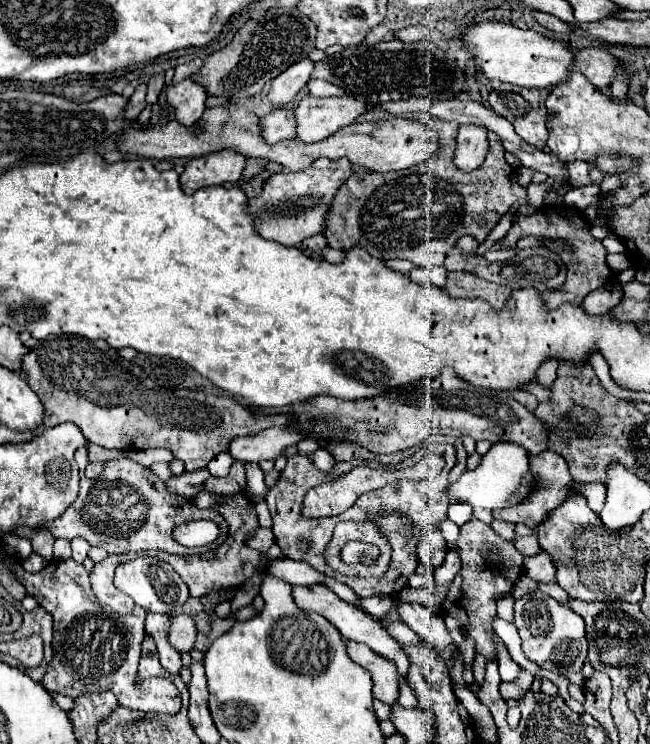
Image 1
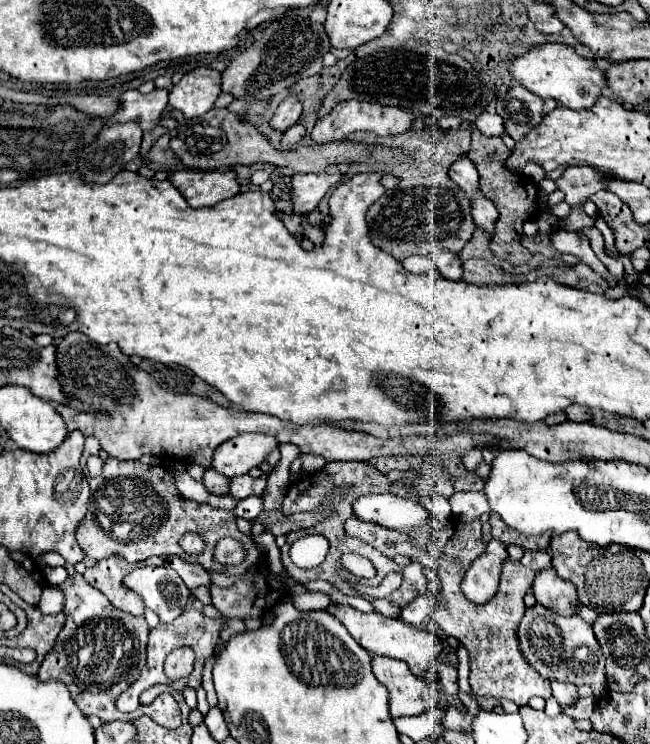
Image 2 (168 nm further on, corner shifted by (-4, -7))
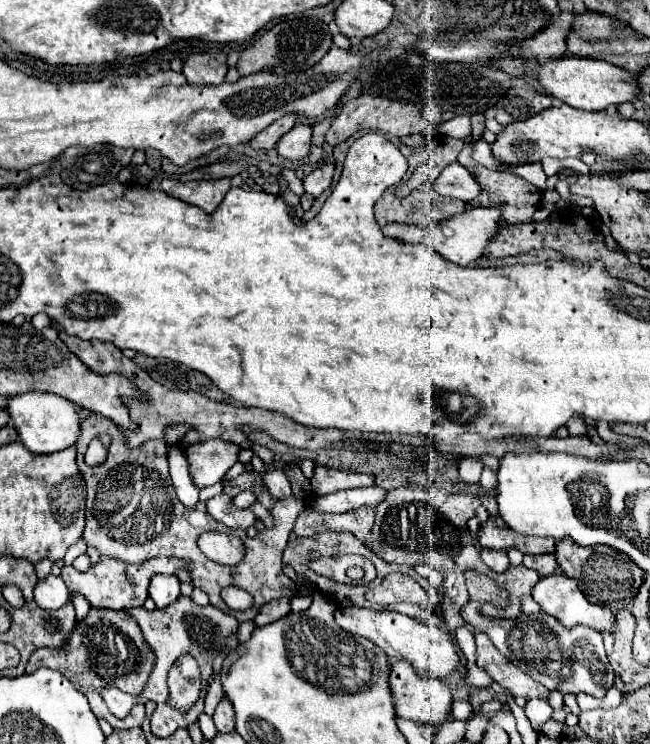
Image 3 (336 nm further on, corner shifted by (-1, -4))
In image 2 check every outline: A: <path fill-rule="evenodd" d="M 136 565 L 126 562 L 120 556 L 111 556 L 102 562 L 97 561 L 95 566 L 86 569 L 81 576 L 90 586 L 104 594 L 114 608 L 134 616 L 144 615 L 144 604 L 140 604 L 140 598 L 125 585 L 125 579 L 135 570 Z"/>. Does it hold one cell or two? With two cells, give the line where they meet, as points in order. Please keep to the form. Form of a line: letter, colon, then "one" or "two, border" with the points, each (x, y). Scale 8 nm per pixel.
A: one

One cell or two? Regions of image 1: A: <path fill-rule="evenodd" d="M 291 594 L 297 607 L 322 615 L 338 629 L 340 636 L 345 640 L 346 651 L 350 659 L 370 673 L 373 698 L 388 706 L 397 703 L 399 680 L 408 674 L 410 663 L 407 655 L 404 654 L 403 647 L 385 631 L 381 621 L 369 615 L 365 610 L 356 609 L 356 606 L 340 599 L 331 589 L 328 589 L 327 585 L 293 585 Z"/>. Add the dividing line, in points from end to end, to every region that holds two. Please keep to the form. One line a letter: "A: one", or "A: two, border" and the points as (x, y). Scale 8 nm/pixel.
A: two, border (344, 639), (365, 644), (377, 654), (384, 656), (395, 666), (397, 674), (401, 677)

